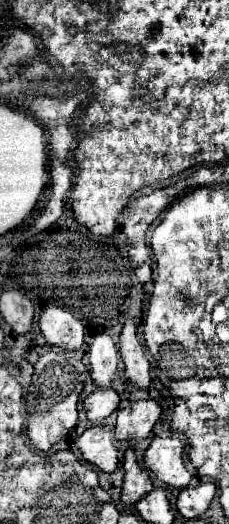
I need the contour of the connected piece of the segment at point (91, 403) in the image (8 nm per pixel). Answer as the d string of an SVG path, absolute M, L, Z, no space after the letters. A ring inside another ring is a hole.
M95 389L83 399L83 411L91 421L105 419L119 407L119 395L115 389Z

